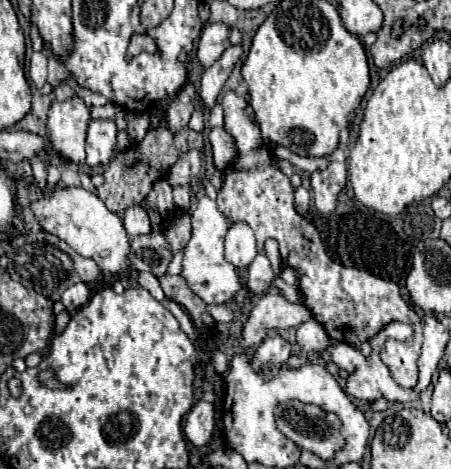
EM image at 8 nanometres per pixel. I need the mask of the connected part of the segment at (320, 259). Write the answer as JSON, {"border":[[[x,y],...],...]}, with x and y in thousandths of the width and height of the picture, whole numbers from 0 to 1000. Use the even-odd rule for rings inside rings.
{"border":[[[510,192],[510,196],[501,196],[501,205],[497,205],[497,213],[492,213],[492,226],[497,226],[497,277],[501,277],[506,286],[510,286],[510,294],[514,294],[514,303],[519,303],[519,311],[523,311],[523,333],[519,333],[519,341],[514,341],[514,345],[510,345],[510,350],[501,354],[501,362],[497,362],[497,392],[492,392],[492,405],[483,409],[483,443],[488,443],[488,452],[492,452],[492,456],[497,456],[497,461],[501,461],[501,465],[506,465],[510,473],[545,473],[545,478],[550,478],[550,482],[554,482],[554,486],[563,490],[563,499],[568,499],[568,516],[572,516],[572,537],[576,537],[576,542],[585,542],[585,512],[590,512],[590,507],[612,507],[612,512],[616,512],[616,520],[621,520],[621,546],[625,546],[625,563],[630,563],[630,567],[643,567],[643,571],[647,571],[647,576],[652,576],[652,580],[661,584],[661,614],[665,614],[665,631],[670,631],[670,648],[674,648],[674,652],[678,652],[678,657],[683,657],[683,661],[692,665],[696,682],[705,682],[705,687],[714,691],[714,699],[723,704],[723,712],[727,712],[727,716],[732,716],[736,725],[745,725],[745,729],[772,729],[772,733],[780,733],[785,742],[794,742],[794,746],[798,746],[798,738],[803,738],[807,729],[816,729],[816,725],[820,725],[825,716],[834,716],[834,712],[838,712],[838,708],[843,708],[843,704],[847,704],[847,699],[851,699],[851,695],[856,695],[860,687],[900,687],[900,691],[914,691],[916,704],[918,708],[922,708],[922,712],[916,710],[914,725],[918,725],[918,716],[927,716],[927,738],[931,738],[933,725],[938,725],[938,708],[936,708],[936,695],[931,691],[933,689],[931,674],[927,674],[927,670],[922,670],[922,665],[918,665],[918,661],[914,661],[914,657],[909,657],[909,652],[905,652],[905,648],[900,648],[900,644],[891,640],[891,631],[887,631],[887,618],[882,618],[882,606],[878,606],[878,601],[869,601],[869,597],[847,597],[847,593],[838,593],[838,588],[829,588],[829,584],[820,584],[820,580],[812,580],[812,576],[794,576],[794,571],[767,571],[767,567],[758,567],[758,563],[741,559],[741,554],[736,554],[736,550],[732,550],[732,546],[727,546],[727,542],[718,537],[718,520],[714,520],[714,507],[710,507],[710,495],[705,495],[705,486],[701,486],[701,482],[696,482],[696,478],[692,478],[687,469],[678,469],[678,465],[674,465],[670,456],[661,456],[661,452],[656,452],[656,443],[652,443],[652,401],[647,401],[647,392],[643,392],[643,380],[639,380],[639,375],[630,375],[630,371],[625,371],[625,362],[621,362],[621,358],[612,354],[612,341],[608,341],[603,324],[599,324],[599,320],[594,320],[594,316],[585,311],[585,303],[581,303],[581,290],[576,290],[576,277],[572,277],[572,269],[568,269],[568,264],[563,264],[563,260],[559,260],[554,252],[545,252],[545,243],[541,243],[541,226],[545,226],[541,209],[532,209],[532,205],[523,200],[523,196],[514,196],[514,192]]]}

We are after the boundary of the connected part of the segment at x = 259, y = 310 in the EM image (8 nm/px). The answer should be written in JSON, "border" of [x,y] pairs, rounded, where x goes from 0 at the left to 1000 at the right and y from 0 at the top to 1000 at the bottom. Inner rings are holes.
{"border":[[[612,618],[590,623],[581,635],[568,640],[550,682],[541,687],[532,738],[537,742],[572,738],[590,721],[594,704],[665,695],[674,682],[687,678],[692,678],[687,665],[670,648],[652,648],[625,635],[625,627]]]}

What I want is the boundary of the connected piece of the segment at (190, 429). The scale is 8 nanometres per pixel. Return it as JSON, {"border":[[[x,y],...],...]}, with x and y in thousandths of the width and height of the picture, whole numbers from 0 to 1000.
{"border":[[[435,857],[408,891],[408,925],[430,951],[457,951],[475,921],[475,866],[466,857]]]}

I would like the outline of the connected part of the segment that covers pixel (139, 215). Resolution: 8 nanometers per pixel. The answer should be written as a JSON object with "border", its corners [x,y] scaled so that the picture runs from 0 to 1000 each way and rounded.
{"border":[[[288,439],[279,448],[271,473],[275,473],[275,486],[288,507],[333,495],[333,469],[328,469],[328,452],[319,439]]]}

